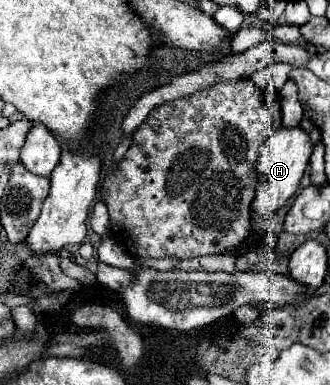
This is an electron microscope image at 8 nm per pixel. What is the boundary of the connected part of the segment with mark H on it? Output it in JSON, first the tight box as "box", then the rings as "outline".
{"box":[253,127,313,219],"outline":[[[281,127],[273,137],[265,141],[265,145],[259,149],[259,163],[257,163],[257,195],[253,201],[253,211],[261,219],[271,219],[271,215],[281,209],[287,199],[291,199],[301,183],[301,177],[305,173],[305,167],[309,163],[313,145],[309,141],[309,135],[299,127]]]}

